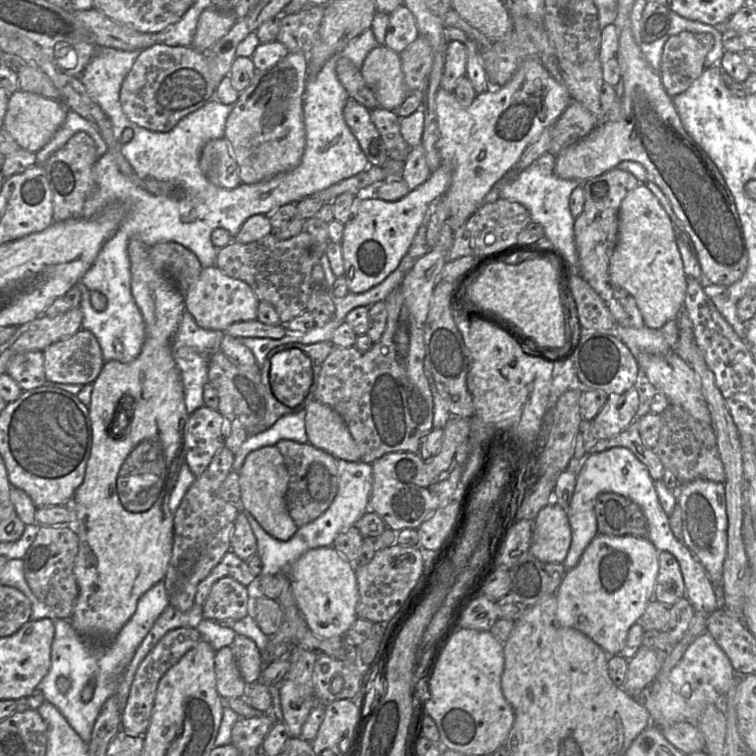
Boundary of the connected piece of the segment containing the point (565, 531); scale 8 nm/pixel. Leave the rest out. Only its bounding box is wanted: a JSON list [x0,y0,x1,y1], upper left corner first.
[529,502,571,563]

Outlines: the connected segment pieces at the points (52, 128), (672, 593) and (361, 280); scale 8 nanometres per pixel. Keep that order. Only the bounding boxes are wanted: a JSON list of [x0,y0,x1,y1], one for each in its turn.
[[3,89,68,153],[654,551,685,607],[341,166,452,293]]

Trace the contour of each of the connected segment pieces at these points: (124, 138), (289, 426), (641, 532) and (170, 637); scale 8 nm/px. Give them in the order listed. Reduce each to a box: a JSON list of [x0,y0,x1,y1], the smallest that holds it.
[[79,47,139,144],[231,409,308,473],[594,493,648,539],[121,627,202,736]]

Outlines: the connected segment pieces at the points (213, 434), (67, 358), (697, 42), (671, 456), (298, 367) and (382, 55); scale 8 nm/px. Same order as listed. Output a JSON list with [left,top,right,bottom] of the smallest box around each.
[[183,406,228,477],[43,328,104,384],[660,31,714,97],[653,405,725,485],[269,350,313,408],[361,45,410,111]]

